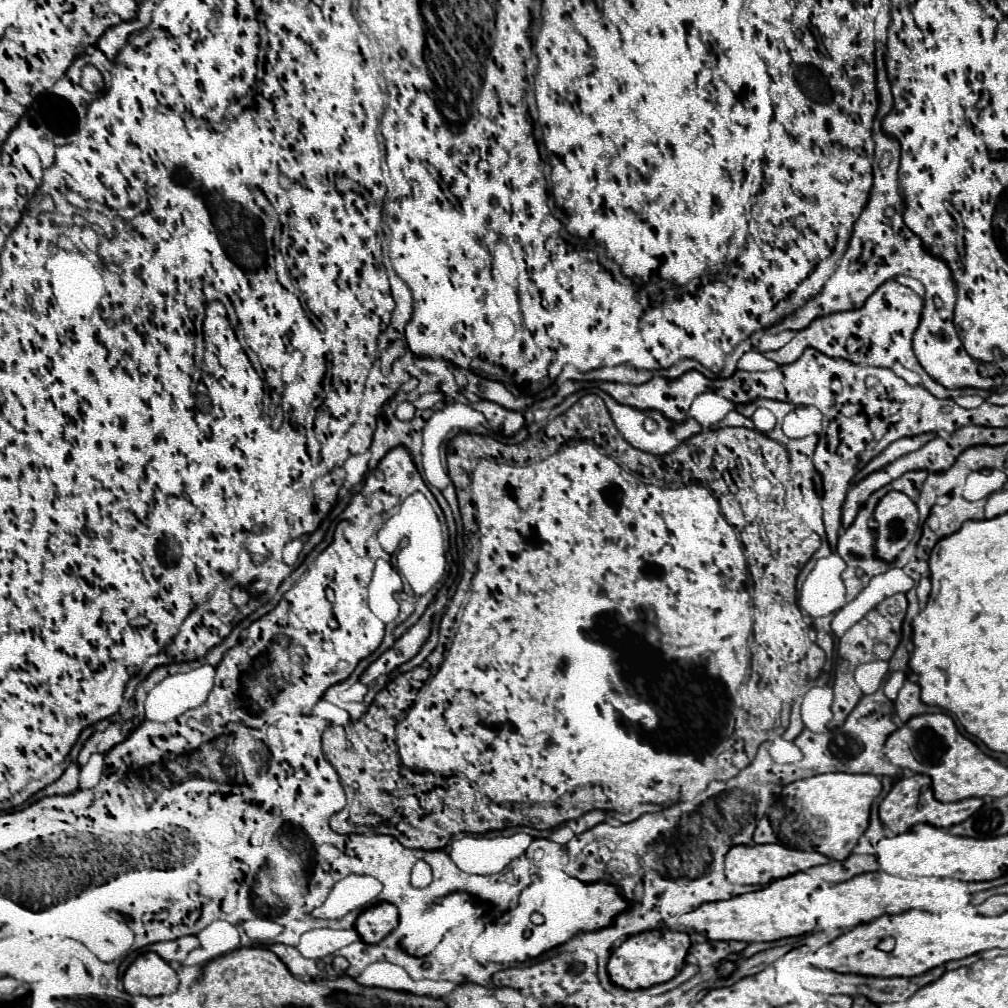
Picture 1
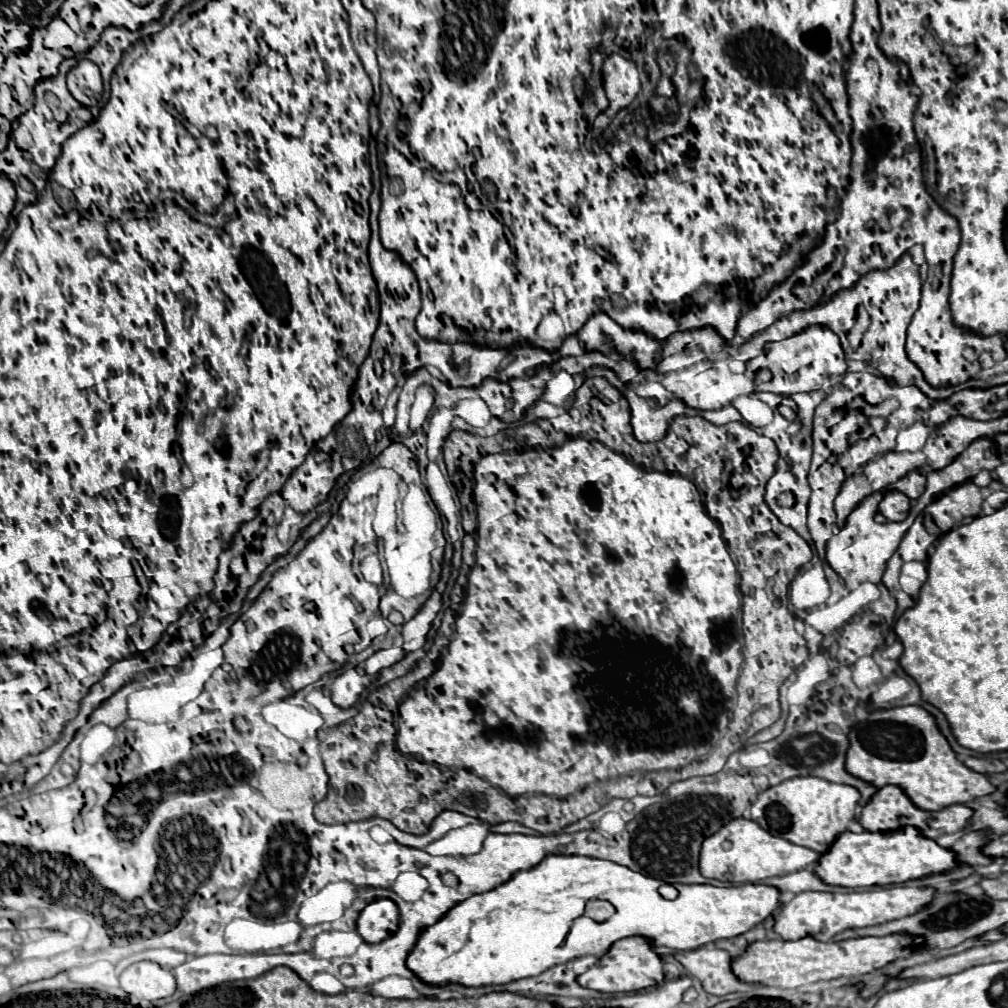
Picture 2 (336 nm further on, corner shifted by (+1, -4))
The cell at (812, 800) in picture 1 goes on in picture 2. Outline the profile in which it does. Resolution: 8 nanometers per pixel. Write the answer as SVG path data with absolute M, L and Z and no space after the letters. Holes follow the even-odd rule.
M798 776L760 792L752 804L752 820L780 838L824 854L836 836L846 832L848 824L854 820L858 800L860 792L852 786L834 784L817 776Z

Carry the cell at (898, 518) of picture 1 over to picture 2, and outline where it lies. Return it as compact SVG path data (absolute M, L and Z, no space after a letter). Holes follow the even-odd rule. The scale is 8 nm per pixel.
M888 490L880 502L880 512L892 522L902 522L908 516L908 508L910 498L898 490Z

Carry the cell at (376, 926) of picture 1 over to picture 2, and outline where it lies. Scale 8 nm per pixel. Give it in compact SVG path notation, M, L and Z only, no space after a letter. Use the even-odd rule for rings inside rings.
M380 898L370 902L358 918L358 934L366 942L382 942L390 938L398 930L398 906L388 900Z

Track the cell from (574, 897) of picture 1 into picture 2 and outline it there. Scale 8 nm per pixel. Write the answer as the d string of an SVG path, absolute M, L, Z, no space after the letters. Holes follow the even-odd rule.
M548 854L538 866L530 870L520 870L512 874L508 882L496 886L490 892L474 894L456 906L452 906L436 924L424 928L418 934L416 946L406 958L408 970L414 972L424 984L430 986L488 986L488 984L506 984L528 976L538 976L544 970L570 962L574 958L592 954L602 956L608 948L628 936L642 936L650 940L652 946L674 948L674 950L694 950L698 946L734 938L758 926L766 916L778 908L780 892L774 886L766 884L740 884L740 886L712 886L712 884L678 884L678 898L666 900L658 894L658 878L644 876L626 866L620 866L610 860L598 860L588 856L556 856ZM592 898L608 900L616 912L606 922L594 922L584 916L584 904Z

